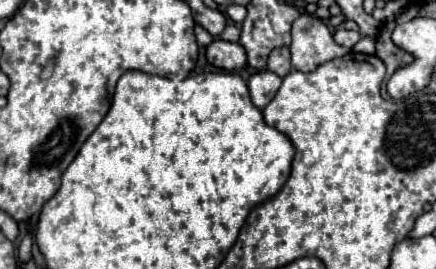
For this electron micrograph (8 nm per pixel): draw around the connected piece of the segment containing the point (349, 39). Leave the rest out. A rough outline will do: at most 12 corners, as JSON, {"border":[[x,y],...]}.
{"border":[[337,29],[335,41],[351,49],[359,39],[359,31]]}

